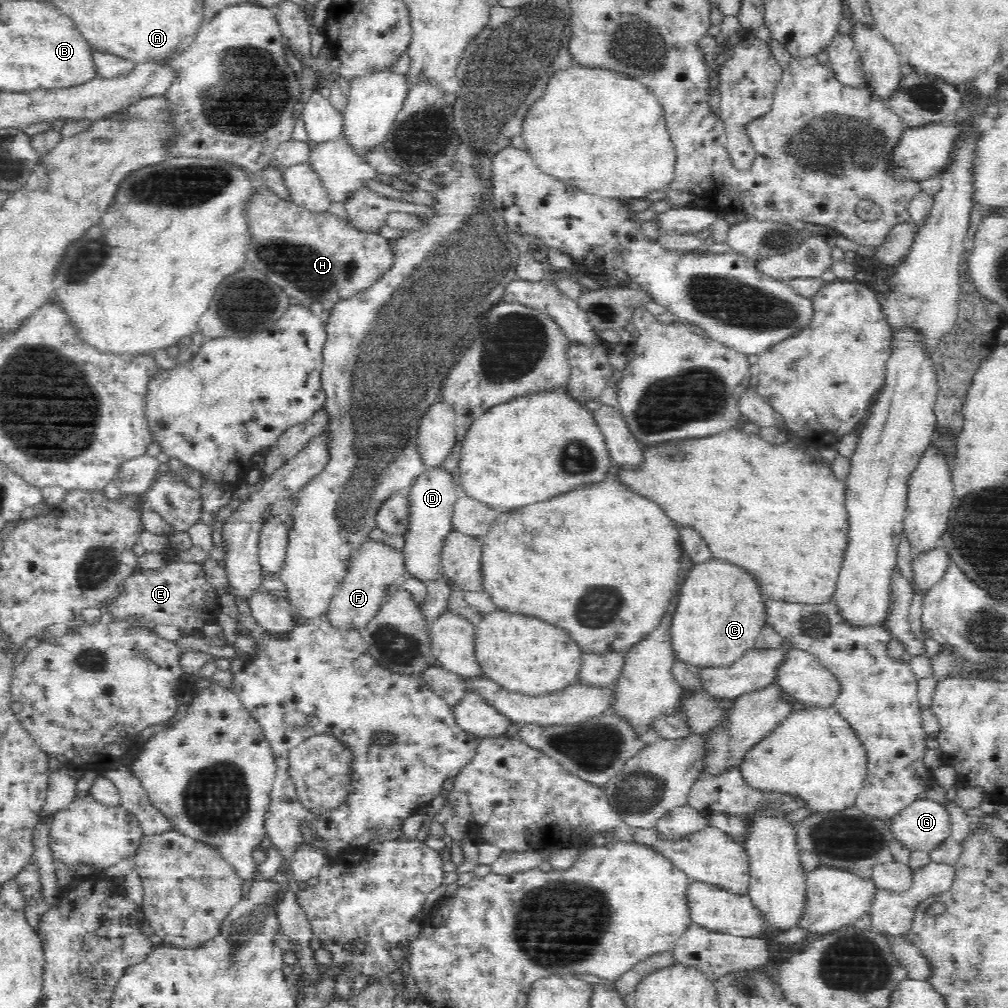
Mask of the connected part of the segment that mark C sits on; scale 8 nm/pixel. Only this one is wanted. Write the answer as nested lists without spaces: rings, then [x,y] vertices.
[[[710,558],[708,562],[694,564],[690,574],[686,576],[682,590],[680,590],[680,602],[678,602],[674,618],[672,618],[672,648],[678,659],[690,663],[695,667],[721,667],[731,665],[745,650],[752,649],[756,637],[767,625],[764,596],[760,594],[758,582],[754,576],[746,570],[742,570],[736,564]]]

